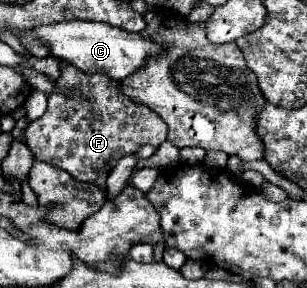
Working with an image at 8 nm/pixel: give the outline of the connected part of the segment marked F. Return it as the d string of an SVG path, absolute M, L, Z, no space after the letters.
M64 63L60 69L60 85L76 85L76 89L88 97L88 103L78 101L78 97L72 101L72 97L60 97L58 93L48 95L46 113L32 121L24 131L26 145L36 159L68 171L76 181L94 183L106 191L106 179L116 163L142 145L162 145L166 141L168 127L148 107L124 97L116 81L104 75L88 77Z

